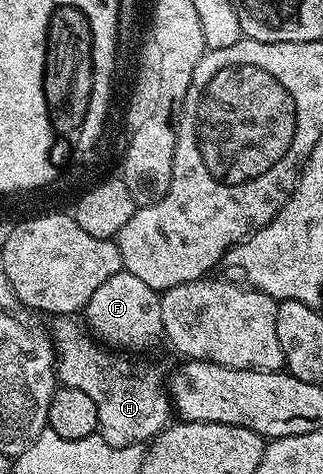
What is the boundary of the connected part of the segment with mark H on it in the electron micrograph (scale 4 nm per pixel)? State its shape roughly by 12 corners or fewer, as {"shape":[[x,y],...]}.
{"shape":[[50,320],[58,382],[97,405],[109,445],[168,426],[165,371]]}

